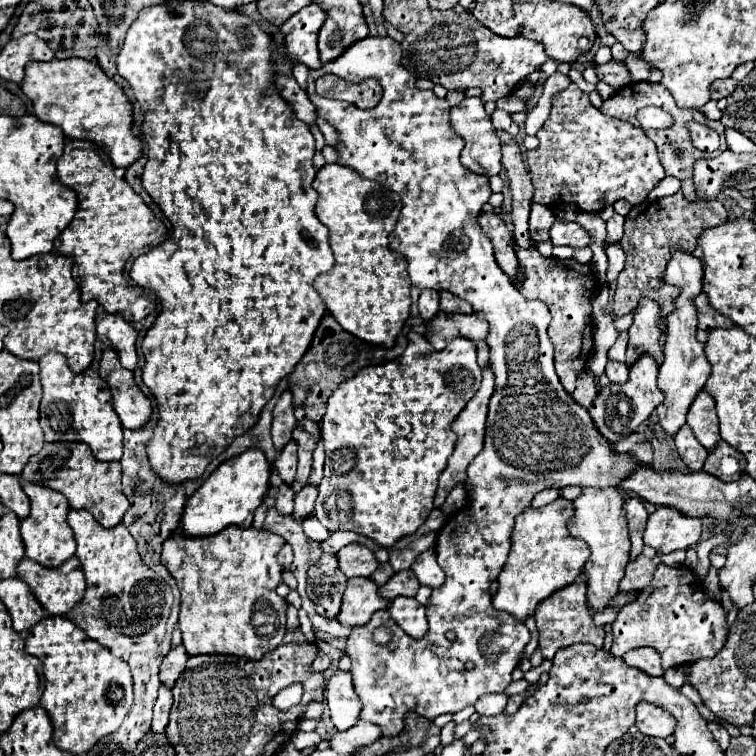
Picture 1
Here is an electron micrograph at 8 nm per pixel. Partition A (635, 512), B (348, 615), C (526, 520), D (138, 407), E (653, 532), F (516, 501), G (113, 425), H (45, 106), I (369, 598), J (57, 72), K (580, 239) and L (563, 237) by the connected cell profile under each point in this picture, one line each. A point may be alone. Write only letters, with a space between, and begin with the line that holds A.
A
B I
C
D
E
F
G
H J
K L

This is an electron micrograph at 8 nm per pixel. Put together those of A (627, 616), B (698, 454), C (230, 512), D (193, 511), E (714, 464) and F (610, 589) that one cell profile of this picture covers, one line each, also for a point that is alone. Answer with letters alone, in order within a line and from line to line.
A
B
C D
E
F

